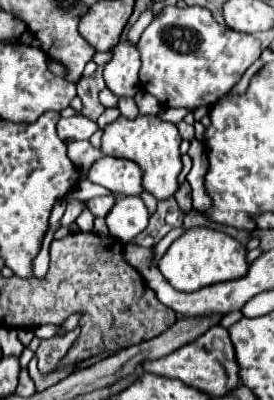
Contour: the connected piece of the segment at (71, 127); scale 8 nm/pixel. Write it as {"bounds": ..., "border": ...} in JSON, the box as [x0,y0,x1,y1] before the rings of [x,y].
{"bounds":[58,114,98,142],"border":[[[74,114],[70,118],[60,118],[58,136],[64,142],[70,140],[88,140],[98,130],[98,124],[84,114]]]}

